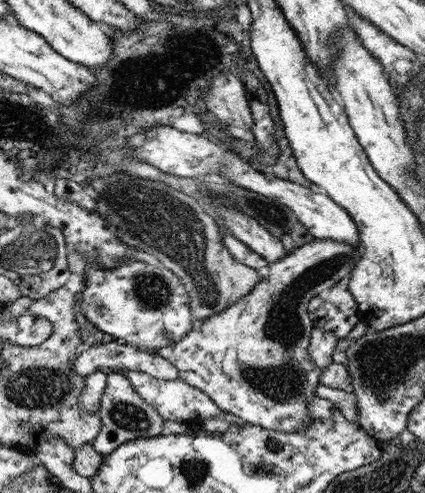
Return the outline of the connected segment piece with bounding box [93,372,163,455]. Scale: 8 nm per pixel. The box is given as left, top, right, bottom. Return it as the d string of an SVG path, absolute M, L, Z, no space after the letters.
M107 372L107 385L101 396L99 415L102 427L98 436L93 440L93 445L100 454L110 454L124 442L162 435L163 418L152 405L149 405L135 392L129 378L123 372Z

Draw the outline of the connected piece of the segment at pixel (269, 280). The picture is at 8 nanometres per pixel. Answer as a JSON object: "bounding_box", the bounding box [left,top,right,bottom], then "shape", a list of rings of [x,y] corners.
{"bounding_box":[152,239,365,433],"shape":[[[314,239],[311,242],[307,242],[304,246],[288,253],[286,258],[278,262],[269,263],[270,275],[267,278],[263,278],[252,291],[248,292],[248,295],[238,299],[238,302],[226,308],[226,310],[222,310],[219,314],[211,315],[206,321],[195,323],[191,333],[186,334],[177,344],[174,343],[173,346],[166,346],[166,348],[152,351],[152,353],[158,354],[158,356],[162,356],[166,361],[169,361],[179,370],[180,379],[207,394],[212,399],[212,402],[215,402],[225,413],[234,416],[234,418],[239,418],[243,423],[250,423],[264,429],[285,431],[286,433],[302,431],[302,427],[308,427],[308,423],[313,419],[309,413],[309,403],[317,398],[317,386],[321,384],[322,376],[322,370],[315,367],[312,364],[312,360],[310,360],[310,356],[308,356],[308,345],[312,335],[313,324],[312,320],[310,320],[310,314],[307,313],[307,306],[312,298],[323,296],[339,280],[349,276],[352,270],[354,270],[356,263],[362,260],[364,253],[365,248],[363,245],[355,247],[344,241]]]}

